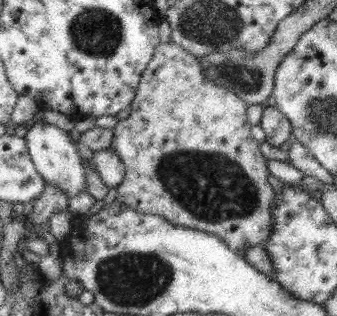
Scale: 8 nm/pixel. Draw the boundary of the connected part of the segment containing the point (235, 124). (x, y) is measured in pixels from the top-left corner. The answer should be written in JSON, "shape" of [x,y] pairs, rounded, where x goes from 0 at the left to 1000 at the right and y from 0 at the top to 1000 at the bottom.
{"shape":[[[487,133],[469,136],[454,158],[454,174],[448,187],[436,196],[433,215],[418,228],[412,263],[407,266],[407,282],[401,285],[401,301],[395,304],[395,323],[386,329],[386,358],[380,367],[362,380],[344,386],[338,402],[329,408],[335,418],[329,456],[323,459],[326,475],[338,491],[350,491],[356,509],[371,535],[371,563],[359,573],[359,582],[350,582],[344,595],[344,646],[362,646],[362,652],[374,652],[374,658],[398,661],[404,671],[451,677],[457,684],[475,684],[475,690],[490,693],[493,703],[510,709],[516,715],[534,715],[546,722],[570,722],[576,728],[596,728],[605,734],[620,734],[623,741],[641,744],[665,772],[674,772],[674,782],[706,801],[709,807],[721,810],[721,791],[739,778],[760,778],[772,775],[780,778],[780,766],[792,756],[792,747],[801,741],[801,725],[807,725],[807,658],[819,652],[819,633],[813,617],[813,601],[798,589],[792,579],[792,560],[801,557],[792,528],[789,528],[789,506],[777,497],[777,487],[769,481],[766,456],[760,446],[751,443],[748,427],[742,427],[742,392],[730,383],[730,354],[724,351],[733,342],[733,332],[724,329],[691,291],[680,291],[662,272],[650,266],[629,266],[599,228],[599,218],[591,212],[585,180],[576,177],[570,168],[546,158],[528,139],[516,139],[513,133]]]}

